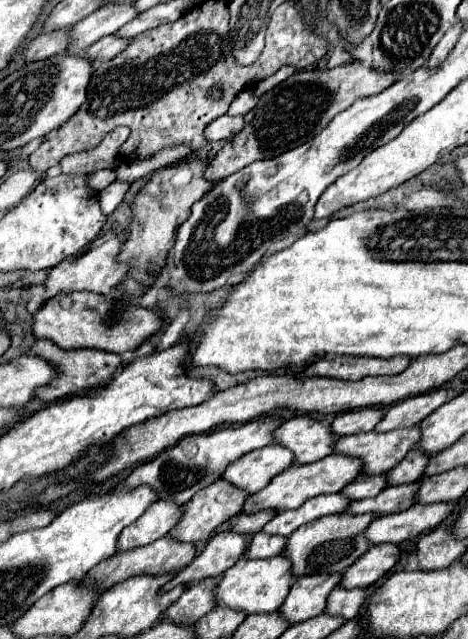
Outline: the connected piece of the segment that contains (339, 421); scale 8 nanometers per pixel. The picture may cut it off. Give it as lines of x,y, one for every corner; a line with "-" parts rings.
362,408
362,410
352,410
352,412
342,412
334,418
332,422
332,432
336,436
346,436
346,434
360,434
360,432
370,432
374,426
380,422
382,412
378,408

